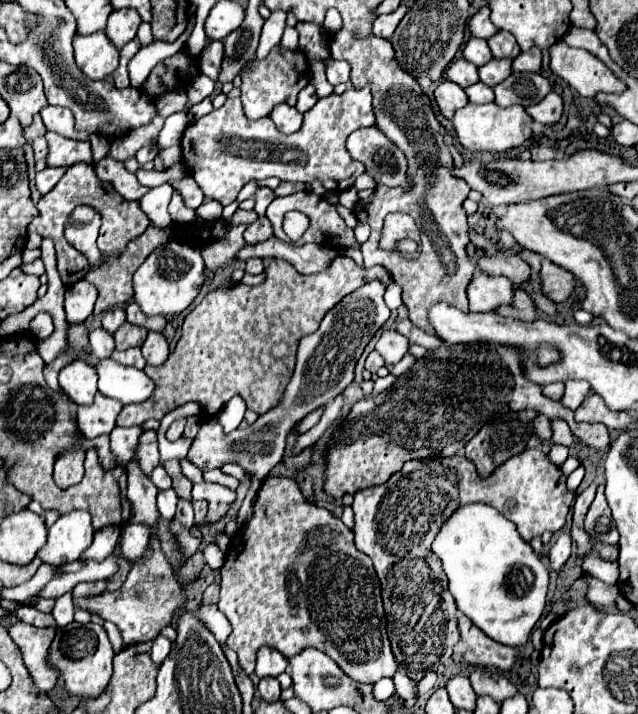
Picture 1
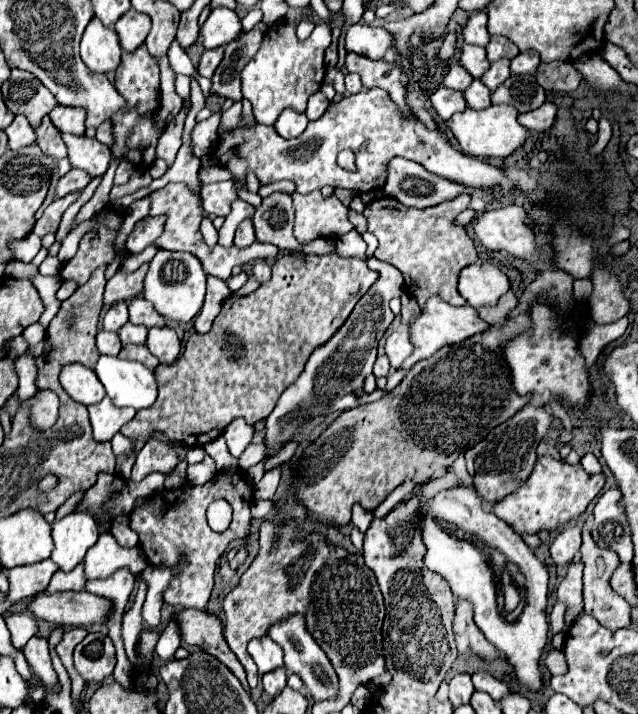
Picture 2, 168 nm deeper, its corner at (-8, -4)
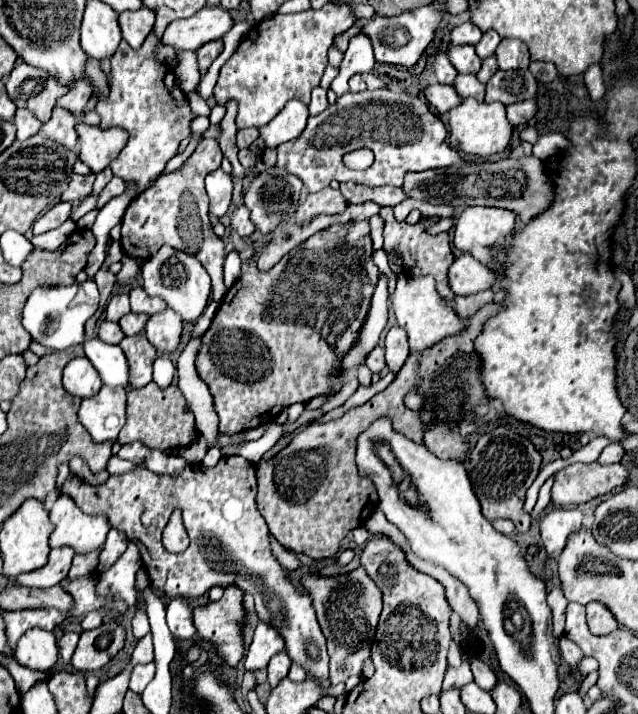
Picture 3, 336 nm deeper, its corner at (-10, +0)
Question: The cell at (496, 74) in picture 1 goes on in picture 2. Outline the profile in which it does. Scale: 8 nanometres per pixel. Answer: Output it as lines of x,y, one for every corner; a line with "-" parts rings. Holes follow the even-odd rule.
502,58
490,64
490,68
484,72
484,76
480,78
492,92
510,76
510,60

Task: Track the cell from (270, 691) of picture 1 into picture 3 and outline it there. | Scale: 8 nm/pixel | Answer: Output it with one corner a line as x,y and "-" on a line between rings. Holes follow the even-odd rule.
286,652
276,654
276,656
270,660
270,664
268,664
268,684
270,684
272,688
276,688
276,684
278,684
282,678
286,678
288,668
290,668
290,658
288,658
288,654
286,654

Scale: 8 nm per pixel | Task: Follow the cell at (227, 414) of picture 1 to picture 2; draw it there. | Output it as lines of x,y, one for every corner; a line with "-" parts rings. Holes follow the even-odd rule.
234,420
230,426
228,426
228,430
224,432
224,438
226,438
226,442
228,442
228,452
234,456
234,458
238,458
244,450
246,450
246,446
252,442
252,436
254,436
254,426
250,426
250,424
246,424
244,420

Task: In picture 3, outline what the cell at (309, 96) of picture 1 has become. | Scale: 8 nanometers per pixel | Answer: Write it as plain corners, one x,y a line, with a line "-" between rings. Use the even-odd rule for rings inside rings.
314,88
312,90
312,102
308,104
308,110
312,116
318,116
320,112
324,112
328,108
328,100
326,100
326,90
324,88

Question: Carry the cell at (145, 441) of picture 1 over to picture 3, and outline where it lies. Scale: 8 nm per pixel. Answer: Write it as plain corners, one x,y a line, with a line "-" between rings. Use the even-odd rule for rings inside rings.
114,456
108,464
110,474
126,474
126,472
132,472
132,470
138,470
138,468
144,468
144,464
134,464
134,462
128,462
128,460
120,460
118,456

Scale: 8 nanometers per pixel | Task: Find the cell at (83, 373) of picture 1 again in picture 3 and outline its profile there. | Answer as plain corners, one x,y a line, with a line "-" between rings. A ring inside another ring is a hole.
74,358
64,368
64,388
78,398
90,398
102,388
100,374
88,358

